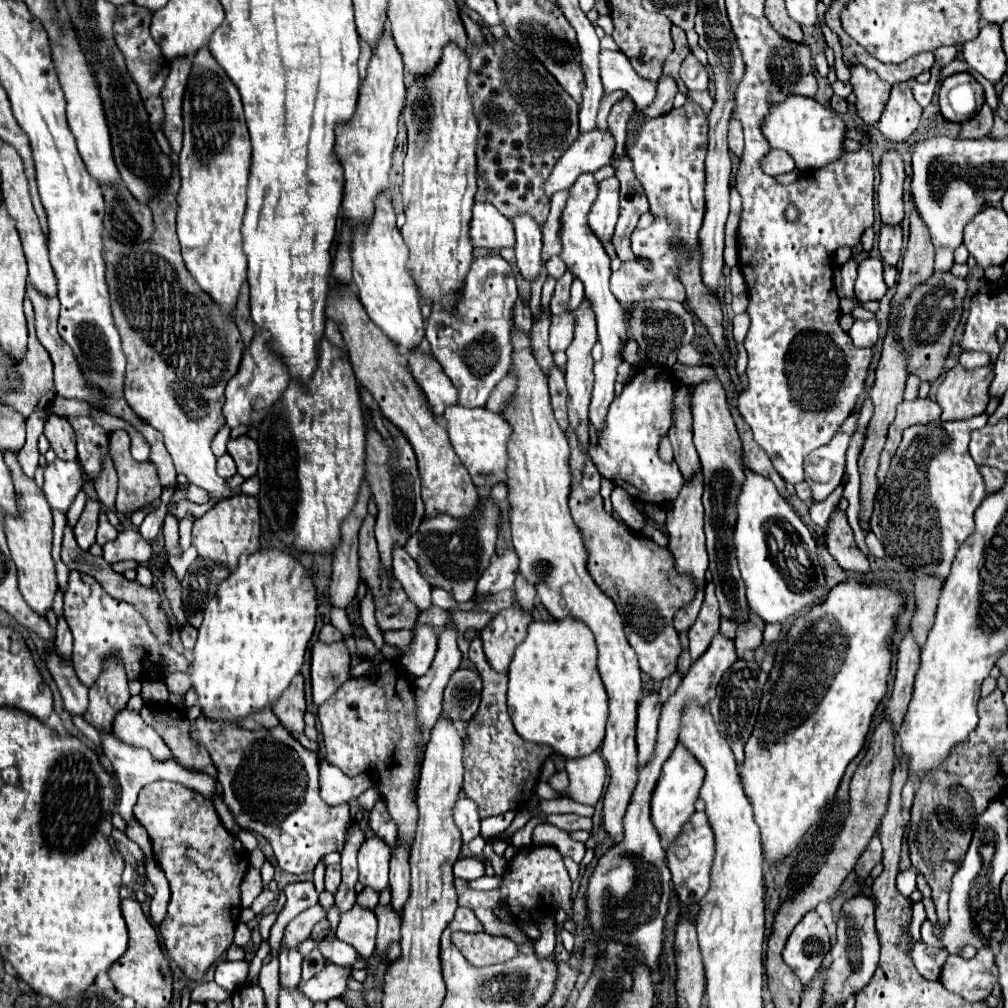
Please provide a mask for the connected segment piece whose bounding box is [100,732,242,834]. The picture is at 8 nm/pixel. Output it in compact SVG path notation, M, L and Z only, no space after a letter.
M100 732L100 738L102 738L102 752L104 756L108 758L108 762L112 764L114 772L116 772L116 778L120 782L120 788L122 788L122 796L120 796L120 804L118 804L118 814L124 818L124 822L128 824L132 820L132 806L136 804L136 798L138 798L138 792L150 784L150 782L156 782L156 780L170 780L170 782L178 782L186 788L192 788L196 792L200 792L202 796L206 796L208 800L212 800L214 808L216 808L216 814L220 818L220 822L232 832L232 834L238 834L242 828L236 824L230 808L224 804L220 792L216 790L216 782L212 776L204 774L204 772L196 772L196 770L188 770L184 768L182 764L178 764L178 760L170 758L170 760L156 760L146 748L136 748L136 746L130 746L126 742L122 742L120 738L114 736L114 732Z

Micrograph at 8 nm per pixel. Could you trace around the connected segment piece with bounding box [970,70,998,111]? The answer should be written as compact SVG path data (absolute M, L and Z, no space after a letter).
M970 70L970 74L982 85L985 92L985 101L988 105L996 111L998 108L998 99L996 91L992 83L986 80L980 73Z

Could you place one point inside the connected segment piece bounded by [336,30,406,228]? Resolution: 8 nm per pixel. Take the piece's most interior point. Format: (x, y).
(365, 144)

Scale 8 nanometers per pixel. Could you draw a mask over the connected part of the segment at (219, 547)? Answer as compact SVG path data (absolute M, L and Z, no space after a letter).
M236 494L228 500L220 500L210 512L196 520L192 528L192 544L196 546L202 558L216 560L218 564L226 564L230 570L236 568L240 554L252 554L260 548L260 510L258 500L254 496Z

